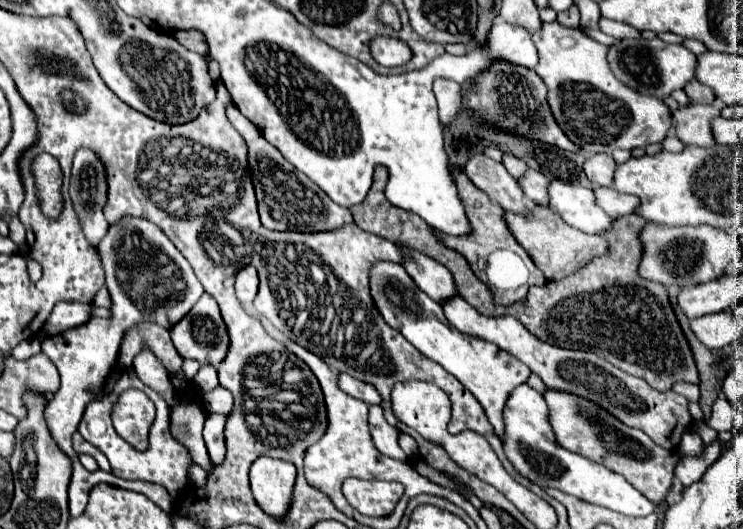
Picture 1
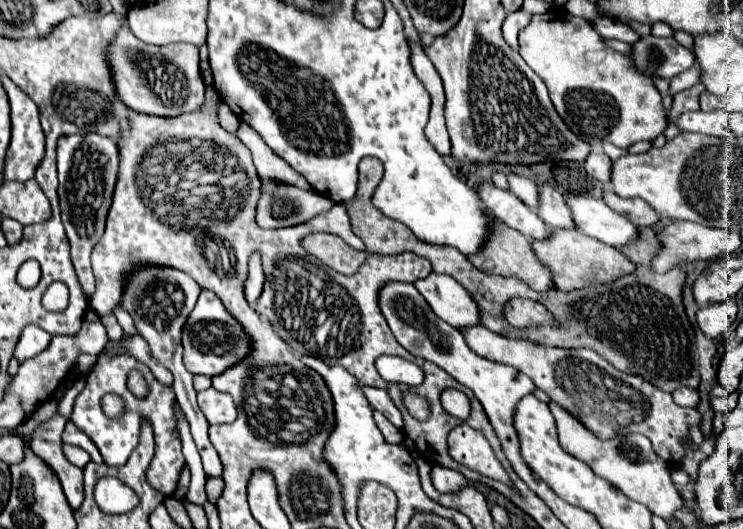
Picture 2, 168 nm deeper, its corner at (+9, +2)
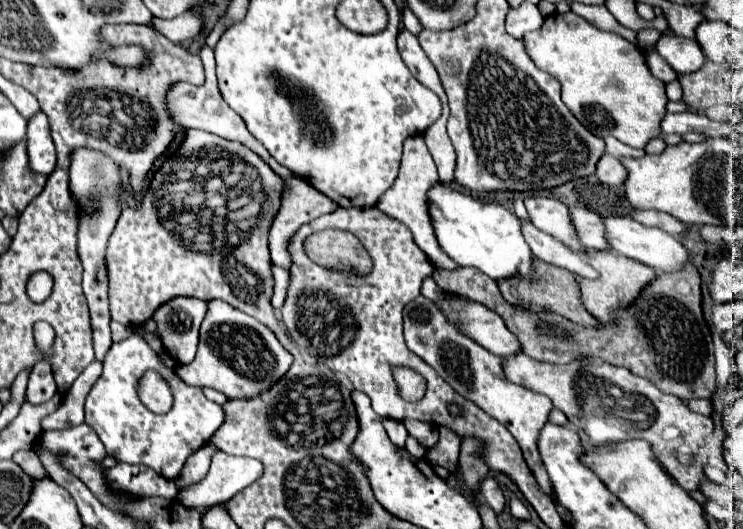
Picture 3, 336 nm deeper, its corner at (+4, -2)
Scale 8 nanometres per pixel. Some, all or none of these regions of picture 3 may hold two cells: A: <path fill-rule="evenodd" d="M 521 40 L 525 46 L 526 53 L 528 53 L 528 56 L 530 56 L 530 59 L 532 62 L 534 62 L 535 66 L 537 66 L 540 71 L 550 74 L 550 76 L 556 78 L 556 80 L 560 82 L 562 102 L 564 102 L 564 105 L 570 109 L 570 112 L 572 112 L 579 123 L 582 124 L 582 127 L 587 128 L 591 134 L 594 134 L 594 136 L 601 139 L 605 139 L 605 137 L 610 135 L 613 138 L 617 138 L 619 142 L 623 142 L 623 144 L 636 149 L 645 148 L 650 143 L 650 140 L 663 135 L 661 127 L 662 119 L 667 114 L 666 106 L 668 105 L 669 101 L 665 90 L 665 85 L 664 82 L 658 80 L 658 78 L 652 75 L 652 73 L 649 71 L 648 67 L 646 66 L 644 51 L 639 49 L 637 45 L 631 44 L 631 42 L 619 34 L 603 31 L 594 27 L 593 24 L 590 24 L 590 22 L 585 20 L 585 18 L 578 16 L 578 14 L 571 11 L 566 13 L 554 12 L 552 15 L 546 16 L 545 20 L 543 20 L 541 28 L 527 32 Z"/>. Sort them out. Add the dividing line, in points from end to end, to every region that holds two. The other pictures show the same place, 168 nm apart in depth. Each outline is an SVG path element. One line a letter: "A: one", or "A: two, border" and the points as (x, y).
A: one

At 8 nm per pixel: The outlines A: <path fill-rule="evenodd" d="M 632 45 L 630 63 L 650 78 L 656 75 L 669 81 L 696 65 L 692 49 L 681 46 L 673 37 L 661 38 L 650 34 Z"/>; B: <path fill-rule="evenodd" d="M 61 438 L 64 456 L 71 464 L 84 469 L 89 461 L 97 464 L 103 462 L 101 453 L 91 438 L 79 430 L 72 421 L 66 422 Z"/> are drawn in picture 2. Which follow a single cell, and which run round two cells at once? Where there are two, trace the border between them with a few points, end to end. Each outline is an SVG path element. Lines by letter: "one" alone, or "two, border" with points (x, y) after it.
A: one
B: two, border (62, 443), (70, 443), (81, 447), (91, 460)

